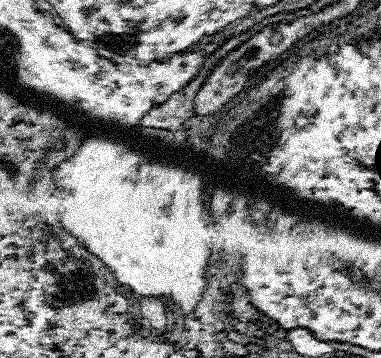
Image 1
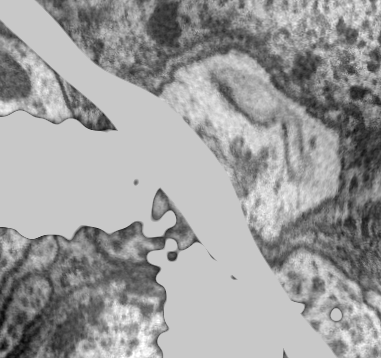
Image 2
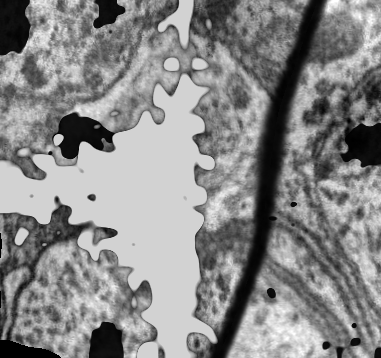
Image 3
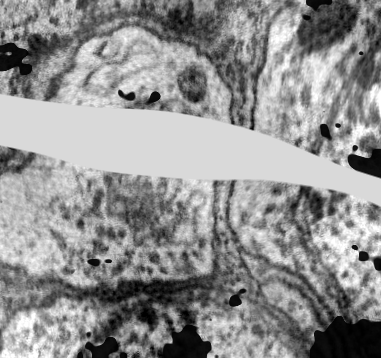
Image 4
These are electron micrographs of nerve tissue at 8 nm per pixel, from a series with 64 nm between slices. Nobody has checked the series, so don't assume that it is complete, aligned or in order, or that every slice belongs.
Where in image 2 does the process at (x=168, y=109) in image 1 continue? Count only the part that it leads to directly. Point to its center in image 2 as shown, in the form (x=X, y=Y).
(x=45, y=251)

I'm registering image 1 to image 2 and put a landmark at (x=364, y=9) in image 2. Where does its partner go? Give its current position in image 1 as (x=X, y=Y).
(x=17, y=356)

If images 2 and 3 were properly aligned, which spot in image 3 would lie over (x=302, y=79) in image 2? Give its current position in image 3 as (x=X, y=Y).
(x=112, y=61)

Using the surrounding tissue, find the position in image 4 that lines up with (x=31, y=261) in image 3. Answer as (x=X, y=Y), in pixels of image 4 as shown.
(x=1, y=324)

